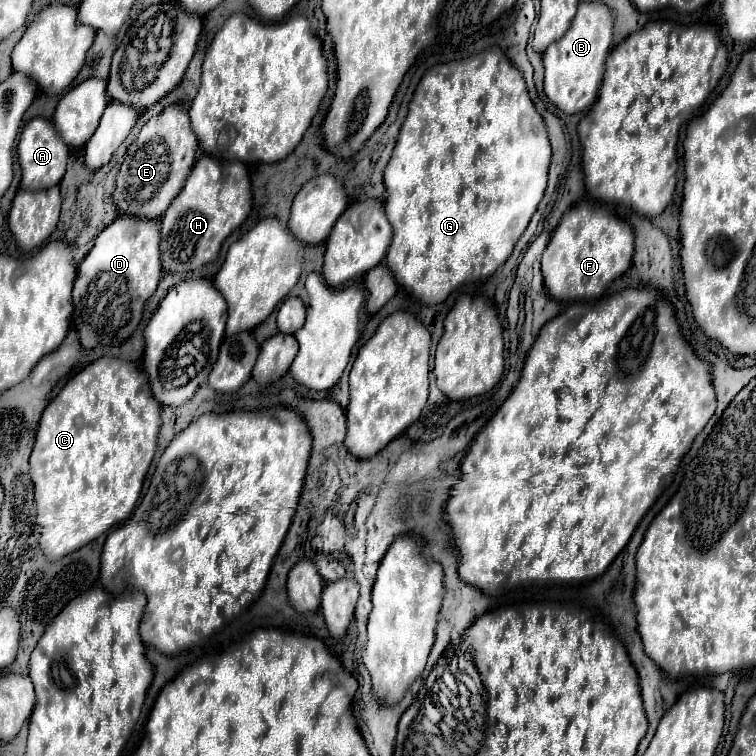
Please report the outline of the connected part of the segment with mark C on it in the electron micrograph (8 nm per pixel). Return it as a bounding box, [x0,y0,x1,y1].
[30,357,162,561]

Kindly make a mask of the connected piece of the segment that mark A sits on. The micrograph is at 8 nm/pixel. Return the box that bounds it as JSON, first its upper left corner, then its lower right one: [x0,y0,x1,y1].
[16,117,70,191]

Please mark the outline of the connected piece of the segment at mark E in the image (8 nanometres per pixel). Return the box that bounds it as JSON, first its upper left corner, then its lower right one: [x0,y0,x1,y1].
[112,103,198,219]

